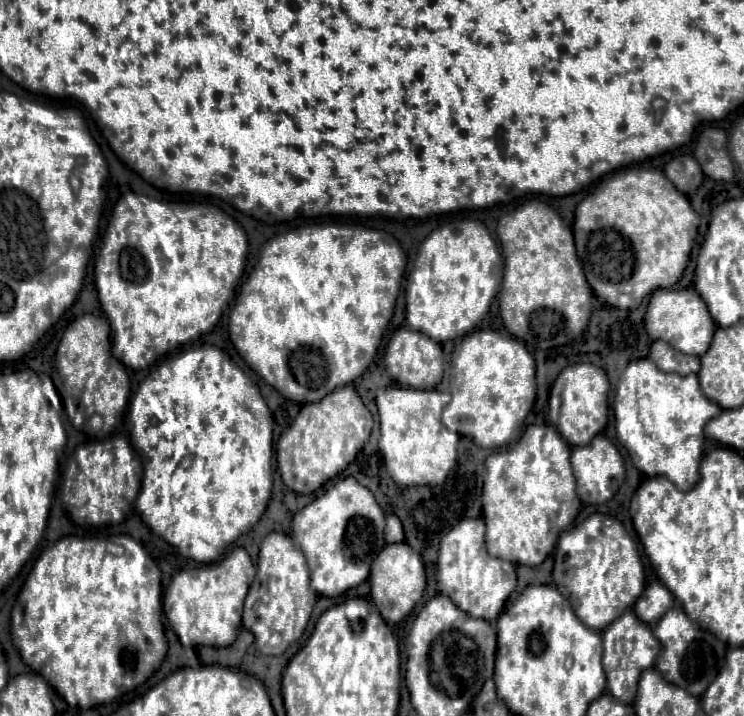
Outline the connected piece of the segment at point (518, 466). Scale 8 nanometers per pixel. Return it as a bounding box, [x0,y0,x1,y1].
[481,425,581,567]

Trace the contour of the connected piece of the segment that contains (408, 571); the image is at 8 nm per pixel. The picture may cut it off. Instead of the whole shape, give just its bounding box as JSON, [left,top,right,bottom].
[369,543,427,625]

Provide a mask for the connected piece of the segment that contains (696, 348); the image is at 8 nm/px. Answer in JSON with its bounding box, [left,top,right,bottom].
[645,289,715,357]

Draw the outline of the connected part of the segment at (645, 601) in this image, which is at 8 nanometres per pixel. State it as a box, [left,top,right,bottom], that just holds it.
[635,581,675,625]

